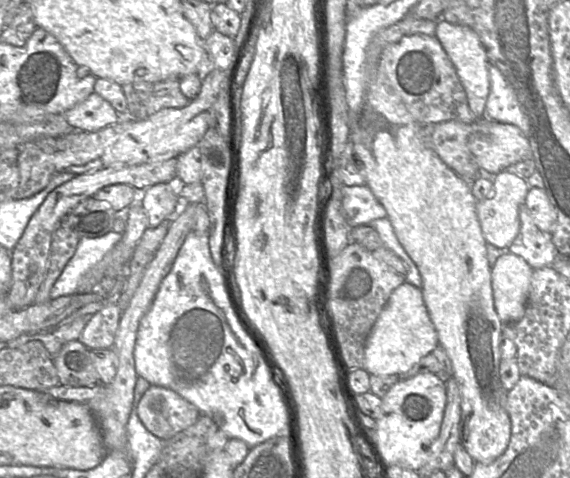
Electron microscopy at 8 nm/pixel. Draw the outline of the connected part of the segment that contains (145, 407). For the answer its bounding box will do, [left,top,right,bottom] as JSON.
[136,385,200,440]

